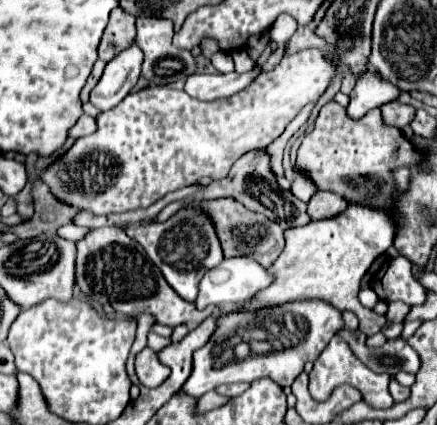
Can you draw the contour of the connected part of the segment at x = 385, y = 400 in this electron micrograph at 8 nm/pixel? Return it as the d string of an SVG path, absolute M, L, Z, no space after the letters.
M333 336L329 346L319 354L319 358L315 360L315 366L309 374L309 394L313 396L313 400L317 402L325 402L325 398L329 398L329 394L341 386L341 384L349 384L353 388L357 388L363 396L363 402L373 406L373 408L387 408L387 406L393 406L393 398L389 394L389 380L391 376L389 374L375 374L373 370L369 370L357 356L353 356L353 350L349 348L349 344L339 338L339 336Z

